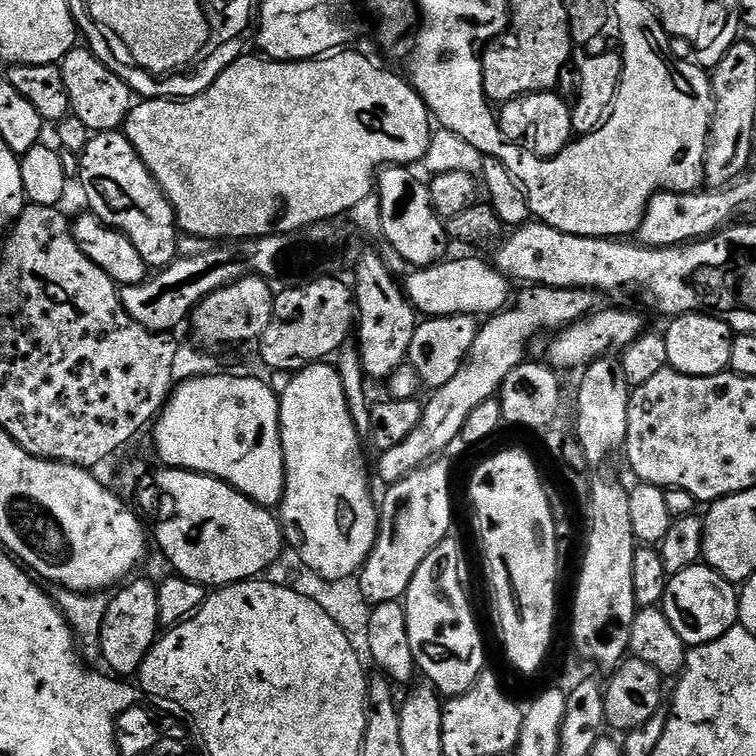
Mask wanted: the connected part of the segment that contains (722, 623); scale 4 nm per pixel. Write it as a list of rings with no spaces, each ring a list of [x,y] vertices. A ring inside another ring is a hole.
[[[701,562],[668,577],[662,610],[666,618],[670,618],[670,626],[674,626],[684,645],[697,648],[722,638],[722,634],[737,627],[740,619],[738,588],[722,578],[722,574],[715,572],[709,564]]]

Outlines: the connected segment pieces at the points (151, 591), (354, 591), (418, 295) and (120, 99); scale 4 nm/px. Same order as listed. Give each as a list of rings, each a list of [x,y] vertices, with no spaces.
[[[135,580],[125,583],[115,593],[117,596],[113,595],[109,599],[100,635],[99,655],[104,655],[105,662],[113,668],[111,671],[120,678],[132,678],[139,673],[146,654],[156,643],[158,633],[161,631],[158,618],[157,585],[151,584],[148,580]]]
[[[286,548],[281,552],[278,559],[266,569],[262,578],[270,582],[271,585],[292,589],[296,594],[301,594],[304,598],[318,602],[318,606],[321,606],[322,610],[326,611],[326,614],[330,615],[334,622],[338,622],[350,638],[350,644],[354,649],[354,654],[358,657],[359,665],[365,670],[375,667],[369,644],[372,606],[363,597],[361,584],[357,577],[336,580],[322,579],[320,575],[316,574],[314,570],[310,570],[302,562],[296,551]]]
[[[468,256],[465,260],[445,259],[429,268],[418,268],[409,271],[408,281],[403,281],[404,295],[412,303],[421,317],[433,316],[474,316],[487,318],[503,312],[509,307],[508,277],[497,270],[491,263],[475,260]]]
[[[77,46],[64,55],[60,64],[62,78],[68,91],[68,106],[71,115],[86,122],[89,133],[115,132],[128,118],[134,107],[134,93],[118,74],[111,72],[87,46]]]

